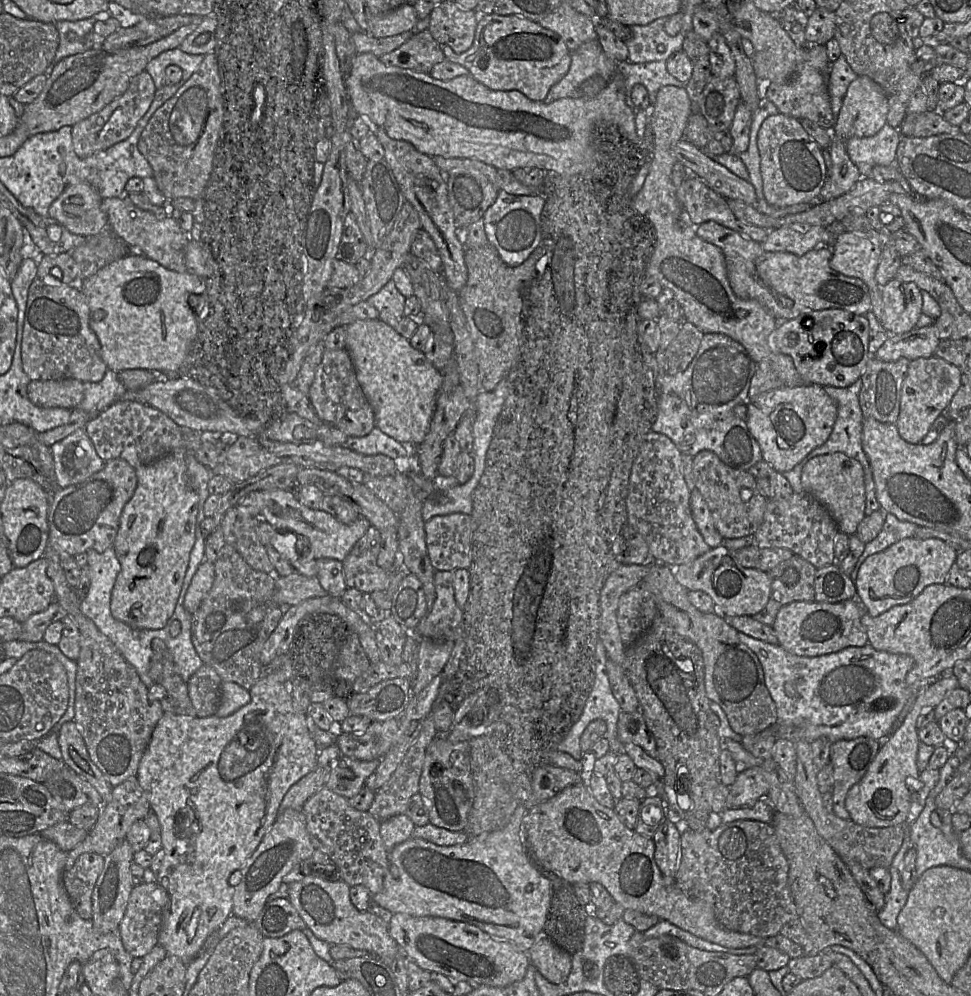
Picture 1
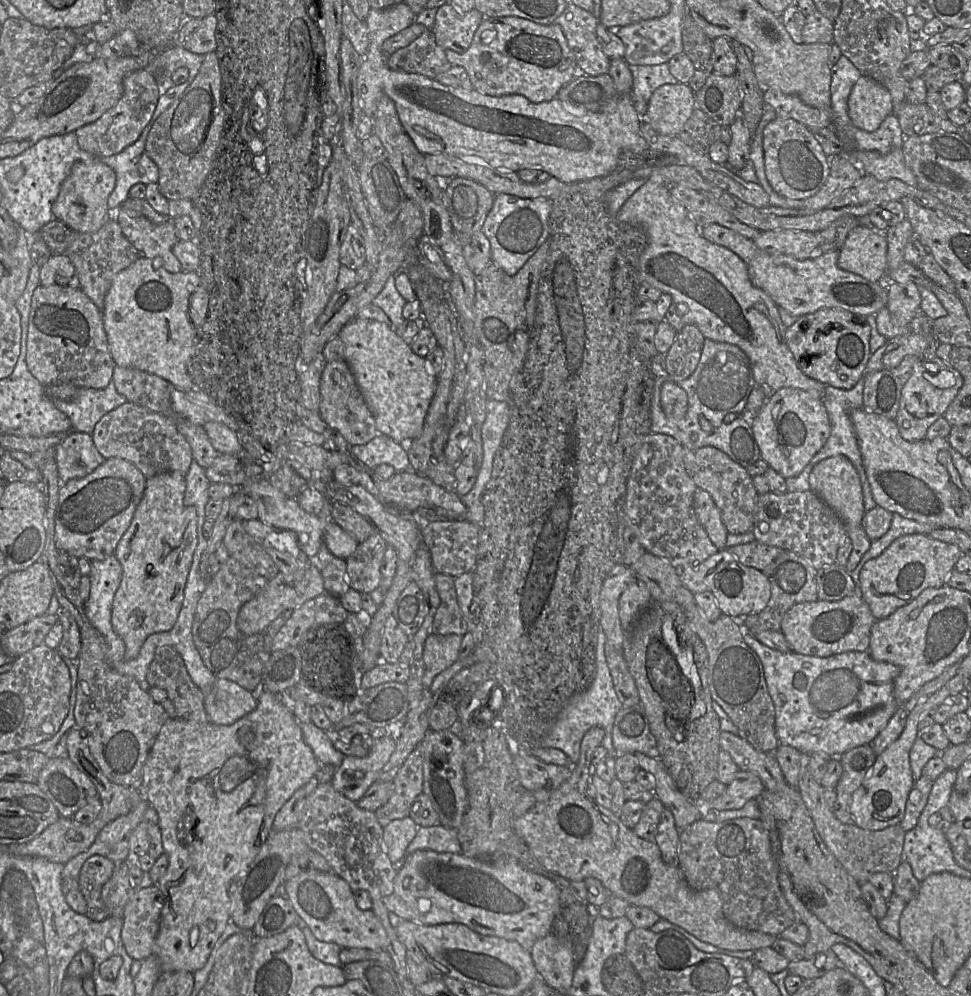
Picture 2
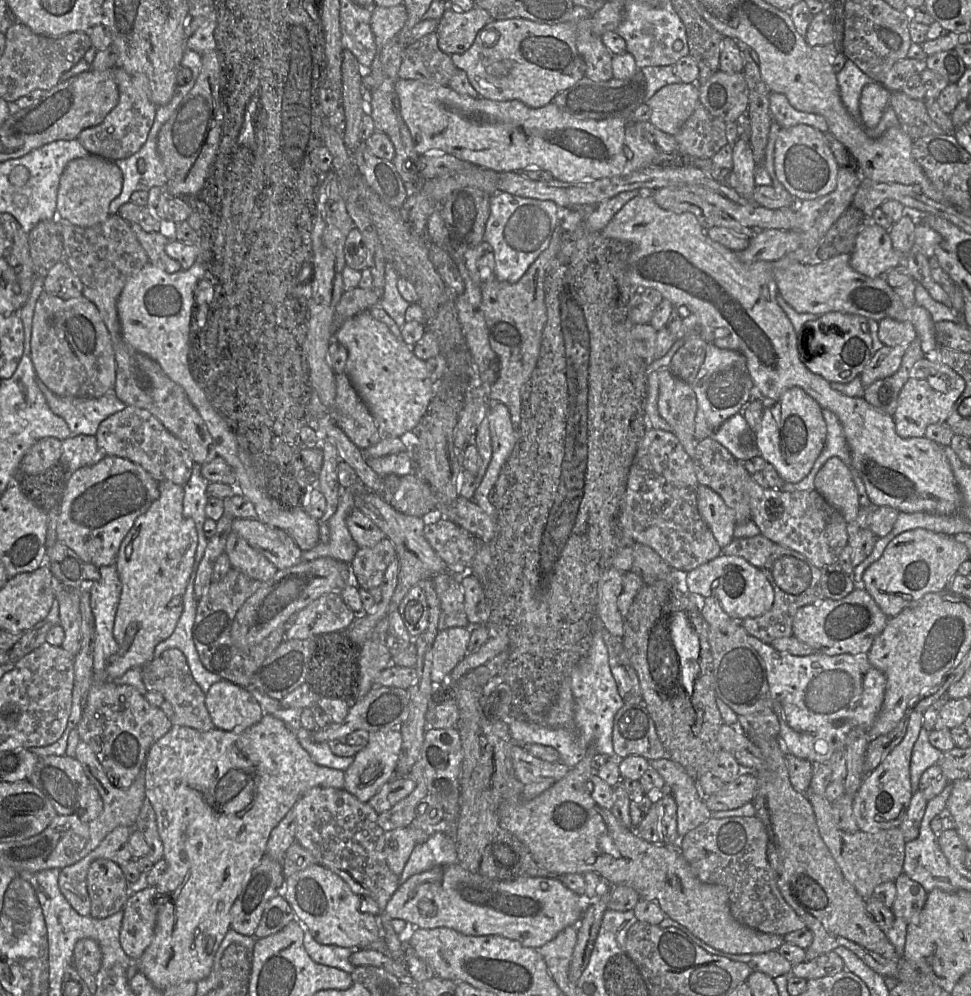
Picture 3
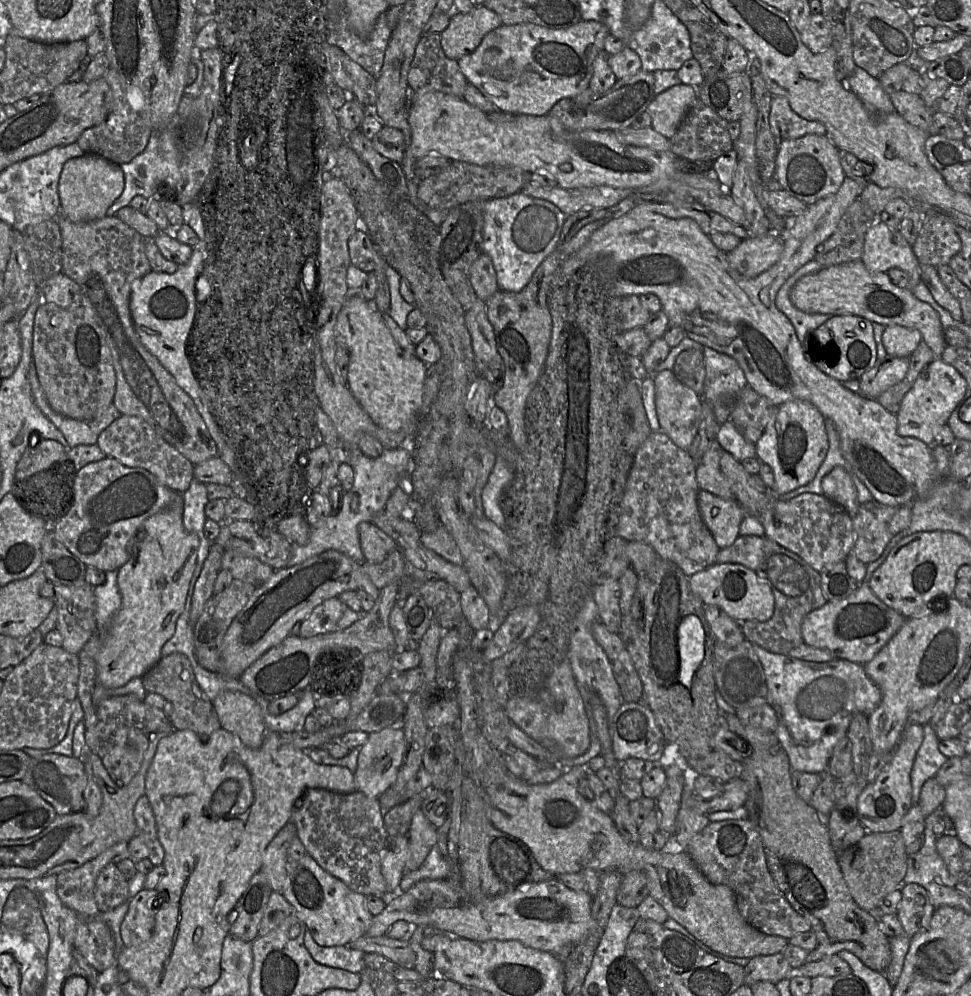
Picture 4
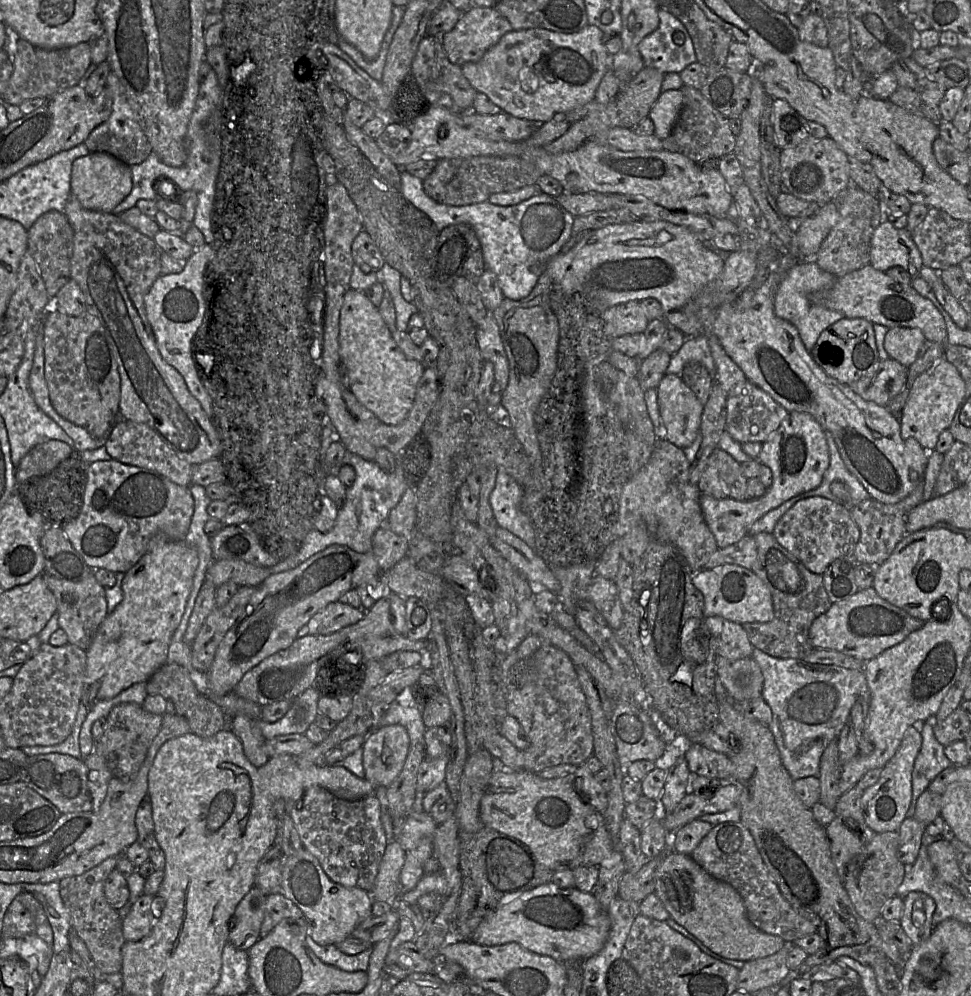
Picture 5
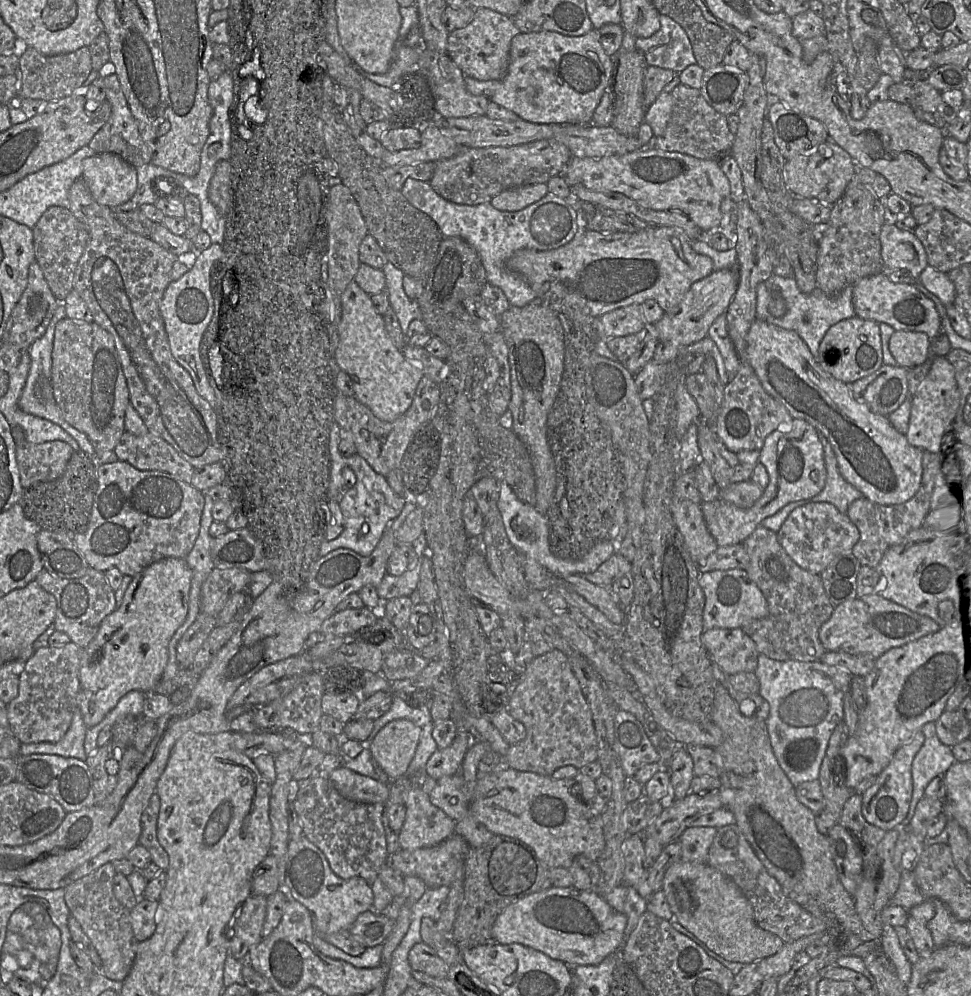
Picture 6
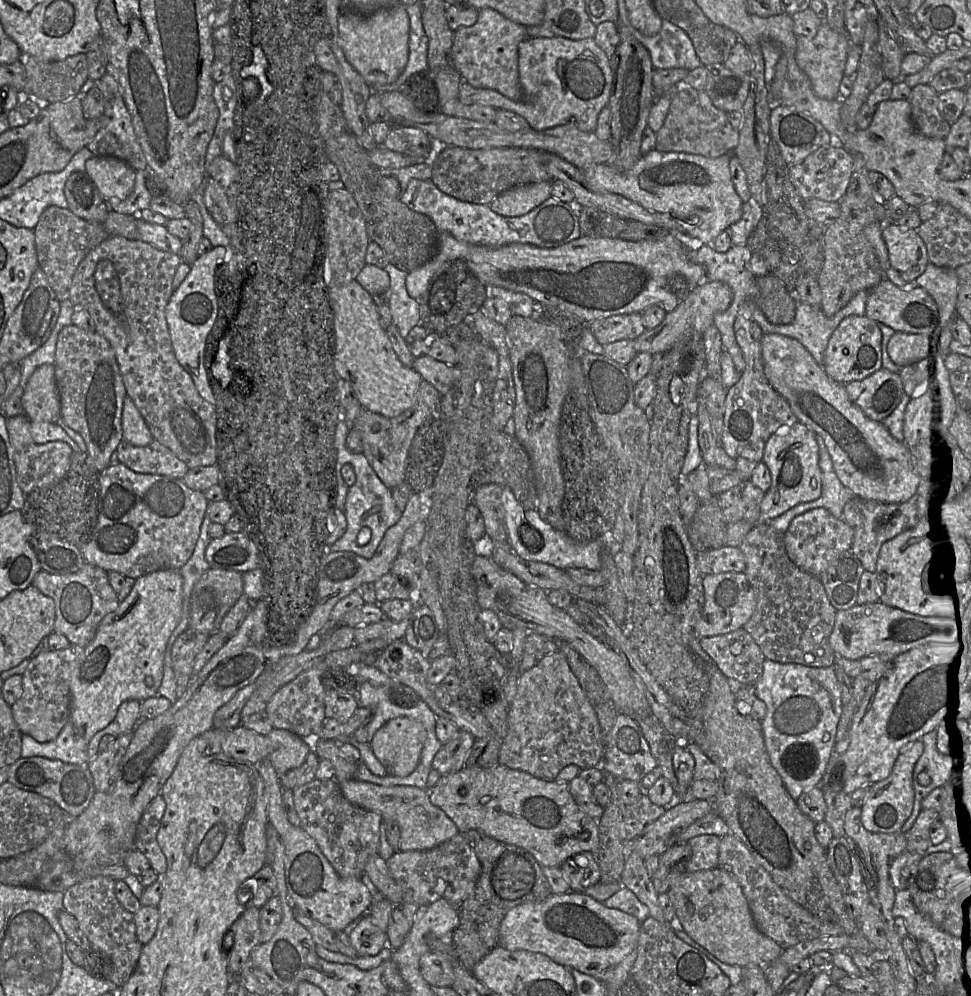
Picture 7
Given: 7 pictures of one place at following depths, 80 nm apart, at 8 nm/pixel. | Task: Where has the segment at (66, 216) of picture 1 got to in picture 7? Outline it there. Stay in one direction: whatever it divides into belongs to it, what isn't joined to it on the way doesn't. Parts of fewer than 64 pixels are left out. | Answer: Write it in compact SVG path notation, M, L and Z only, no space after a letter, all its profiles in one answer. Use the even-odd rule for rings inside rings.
M94 156L86 161L85 172L106 201L125 200L134 189L136 171L122 160Z

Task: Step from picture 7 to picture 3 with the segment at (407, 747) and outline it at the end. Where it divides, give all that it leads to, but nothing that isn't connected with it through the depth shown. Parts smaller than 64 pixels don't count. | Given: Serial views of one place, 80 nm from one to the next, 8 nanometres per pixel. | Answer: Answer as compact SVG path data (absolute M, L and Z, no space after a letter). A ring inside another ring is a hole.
M399 729L379 730L370 733L367 744L354 755L353 763L344 771L344 790L361 802L368 802L385 783L395 776L402 742L402 733Z

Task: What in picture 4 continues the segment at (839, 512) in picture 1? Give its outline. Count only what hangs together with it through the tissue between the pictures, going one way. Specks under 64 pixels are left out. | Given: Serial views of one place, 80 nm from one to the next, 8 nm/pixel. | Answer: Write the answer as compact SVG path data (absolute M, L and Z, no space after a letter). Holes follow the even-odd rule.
M834 467L823 477L821 485L825 496L841 506L851 518L855 516L860 506L857 489L843 467Z

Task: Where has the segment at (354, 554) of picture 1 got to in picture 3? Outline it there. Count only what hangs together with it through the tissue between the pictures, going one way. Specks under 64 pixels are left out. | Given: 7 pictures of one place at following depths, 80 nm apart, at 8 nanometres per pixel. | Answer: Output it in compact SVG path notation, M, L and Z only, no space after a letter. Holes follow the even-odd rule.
M384 538L373 547L359 548L350 563L352 582L359 588L379 588L388 565L397 558L393 543Z

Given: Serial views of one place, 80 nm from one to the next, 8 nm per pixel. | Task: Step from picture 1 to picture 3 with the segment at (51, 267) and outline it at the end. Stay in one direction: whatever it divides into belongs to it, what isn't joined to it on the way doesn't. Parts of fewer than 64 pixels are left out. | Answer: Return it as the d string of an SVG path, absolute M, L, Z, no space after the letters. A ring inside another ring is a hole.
M61 260L43 278L43 290L62 299L72 299L82 296L82 283Z

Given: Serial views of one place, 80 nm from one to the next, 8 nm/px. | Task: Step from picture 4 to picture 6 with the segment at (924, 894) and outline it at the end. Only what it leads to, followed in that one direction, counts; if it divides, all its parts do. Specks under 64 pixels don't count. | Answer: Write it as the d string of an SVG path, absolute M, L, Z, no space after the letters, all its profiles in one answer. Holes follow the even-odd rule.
M924 900L908 912L907 928L920 957L928 957L935 950L929 921L934 917L935 906L932 901Z

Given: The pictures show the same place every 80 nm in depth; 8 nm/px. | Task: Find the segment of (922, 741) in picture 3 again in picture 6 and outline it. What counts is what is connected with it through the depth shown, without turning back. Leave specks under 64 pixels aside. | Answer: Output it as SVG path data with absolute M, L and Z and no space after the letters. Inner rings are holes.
M928 722L921 729L924 743L912 762L913 793L910 807L902 825L908 826L918 802L925 796L925 789L936 776L944 776L955 762L951 747L937 737L935 723Z

